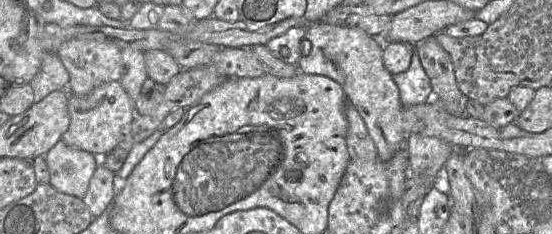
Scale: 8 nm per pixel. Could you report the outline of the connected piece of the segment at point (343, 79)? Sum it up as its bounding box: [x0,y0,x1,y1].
[296,22,407,162]

